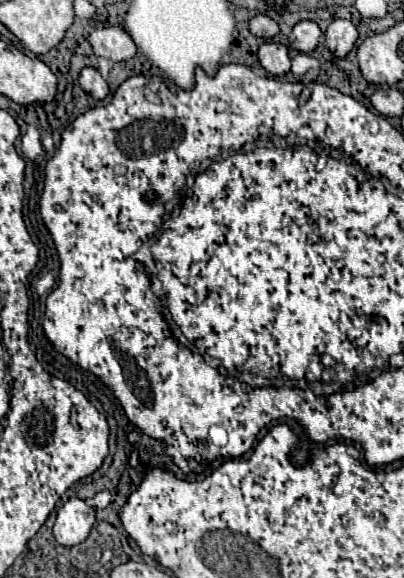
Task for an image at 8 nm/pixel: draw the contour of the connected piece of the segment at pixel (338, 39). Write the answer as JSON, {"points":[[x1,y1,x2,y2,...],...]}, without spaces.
{"points":[[334,19,326,29,324,37,326,37,326,47,332,51,332,55,344,59,350,53,350,49,356,45,358,31,350,21]]}

